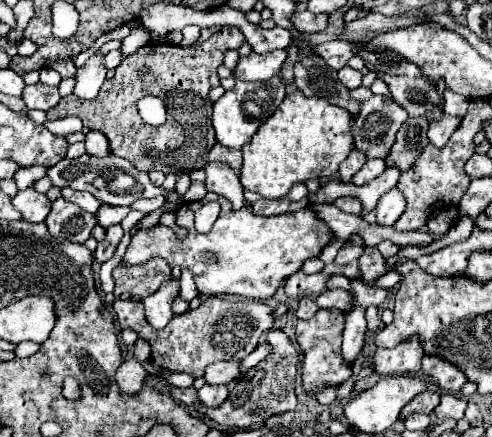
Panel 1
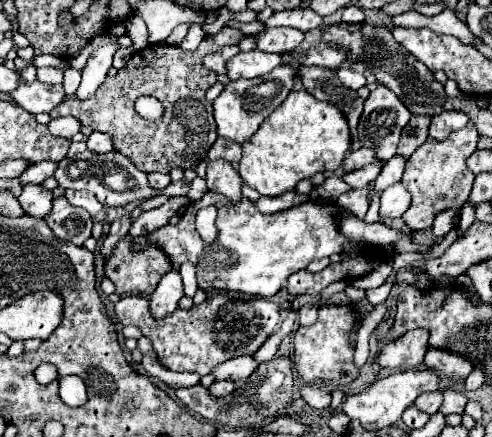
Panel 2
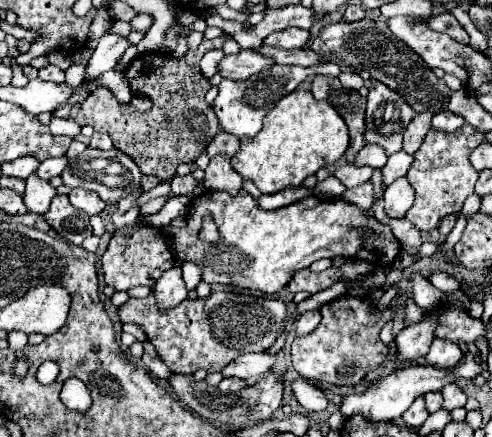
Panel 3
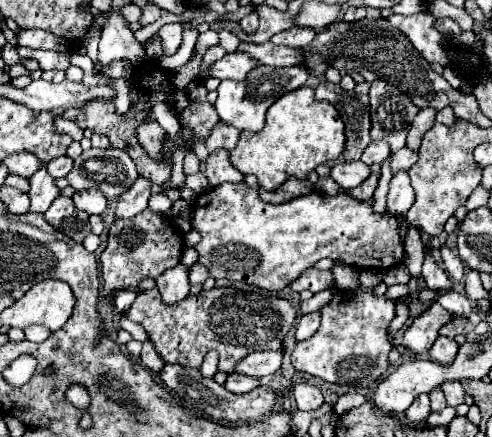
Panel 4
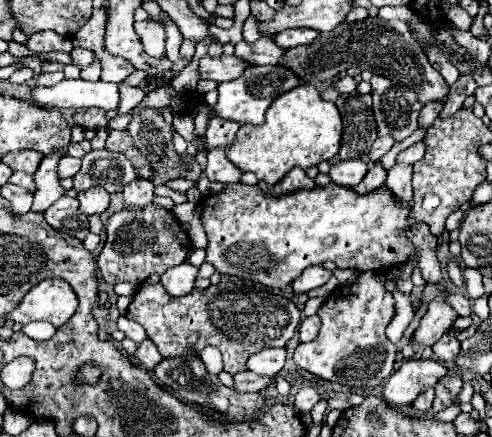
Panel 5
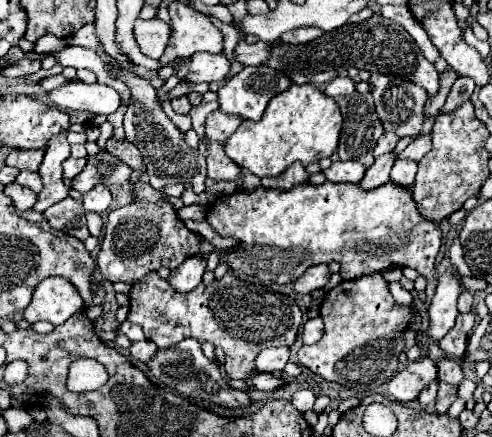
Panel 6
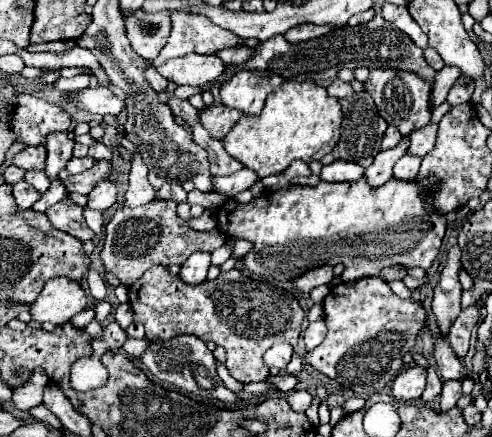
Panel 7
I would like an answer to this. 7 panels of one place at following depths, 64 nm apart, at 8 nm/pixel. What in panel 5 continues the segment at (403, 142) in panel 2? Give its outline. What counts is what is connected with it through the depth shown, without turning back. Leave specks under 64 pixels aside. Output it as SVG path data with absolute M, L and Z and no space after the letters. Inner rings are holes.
M428 102L428 104L424 104L424 108L420 110L420 128L430 128L432 122L438 118L442 106L444 106L442 102Z

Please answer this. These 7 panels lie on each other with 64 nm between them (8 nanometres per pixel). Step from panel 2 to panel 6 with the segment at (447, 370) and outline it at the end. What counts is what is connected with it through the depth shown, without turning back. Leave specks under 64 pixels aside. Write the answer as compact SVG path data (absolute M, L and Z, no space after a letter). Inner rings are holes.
M466 312L466 314L458 314L456 326L440 340L440 348L448 358L462 358L468 346L468 334L476 324L476 314L474 312Z

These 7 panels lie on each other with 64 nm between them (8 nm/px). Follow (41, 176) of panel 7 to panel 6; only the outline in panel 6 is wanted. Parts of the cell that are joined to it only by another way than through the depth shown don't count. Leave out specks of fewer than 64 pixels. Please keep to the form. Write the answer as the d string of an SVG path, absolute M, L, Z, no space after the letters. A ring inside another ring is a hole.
M20 172L20 176L16 178L16 182L32 188L34 192L40 192L42 190L42 178L38 172Z

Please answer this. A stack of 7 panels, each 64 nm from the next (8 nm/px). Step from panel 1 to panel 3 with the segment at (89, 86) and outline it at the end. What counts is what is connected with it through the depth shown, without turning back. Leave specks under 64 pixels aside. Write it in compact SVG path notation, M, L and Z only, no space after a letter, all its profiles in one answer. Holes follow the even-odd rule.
M106 32L100 38L100 44L98 44L96 52L90 58L86 74L90 78L98 78L100 74L112 70L118 64L120 56L126 52L128 46L132 46L132 44L130 44L130 40L126 36L118 36L114 32Z

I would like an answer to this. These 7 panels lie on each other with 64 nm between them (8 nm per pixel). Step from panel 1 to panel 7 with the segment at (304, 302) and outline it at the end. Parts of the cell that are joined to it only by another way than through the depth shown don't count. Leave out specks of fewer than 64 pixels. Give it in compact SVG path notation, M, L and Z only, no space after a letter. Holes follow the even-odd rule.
M322 320L310 322L308 328L306 328L306 332L304 332L306 348L308 348L308 350L314 350L316 346L320 346L322 340L324 340L324 336L326 336L326 324L324 324Z

